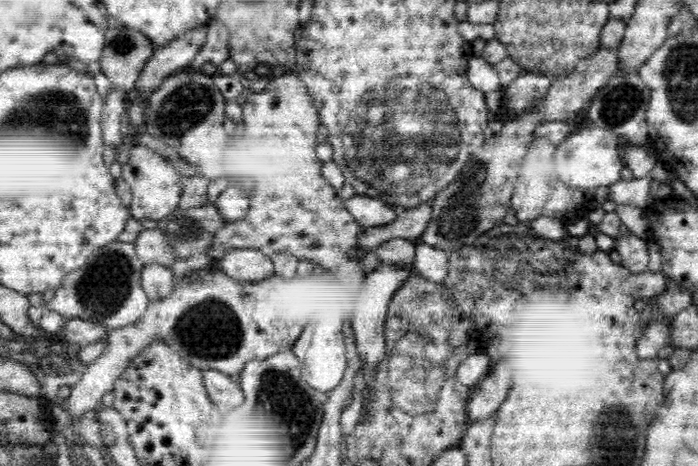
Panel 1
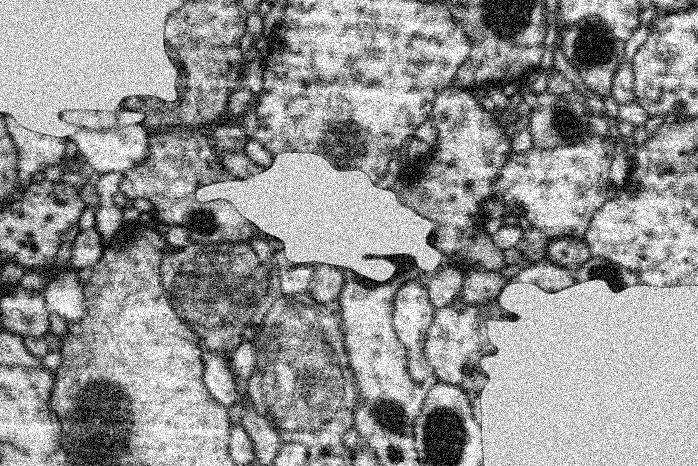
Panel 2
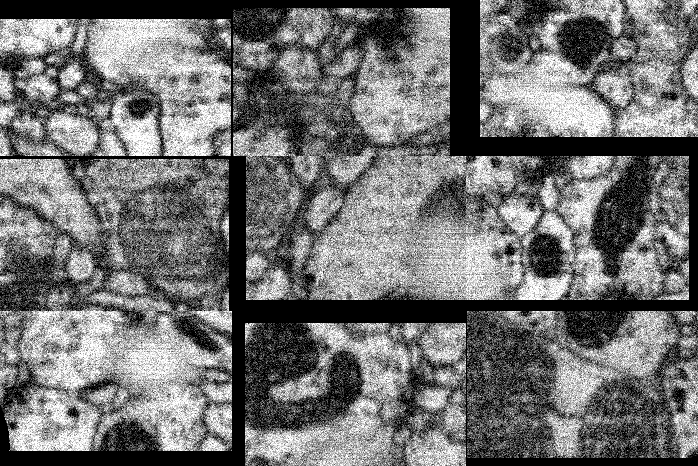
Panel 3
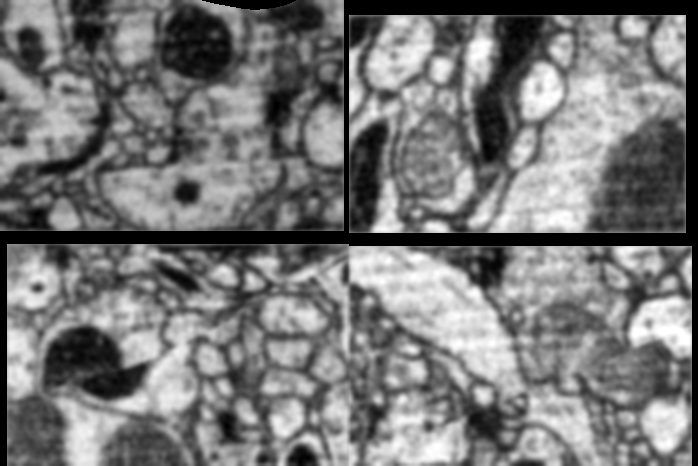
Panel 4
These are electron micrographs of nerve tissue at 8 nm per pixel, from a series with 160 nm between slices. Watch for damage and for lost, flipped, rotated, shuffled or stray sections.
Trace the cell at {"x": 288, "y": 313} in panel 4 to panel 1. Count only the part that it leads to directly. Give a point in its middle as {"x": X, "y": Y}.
{"x": 248, "y": 266}

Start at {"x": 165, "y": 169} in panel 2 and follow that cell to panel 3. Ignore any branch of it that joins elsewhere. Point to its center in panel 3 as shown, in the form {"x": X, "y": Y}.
{"x": 576, "y": 27}

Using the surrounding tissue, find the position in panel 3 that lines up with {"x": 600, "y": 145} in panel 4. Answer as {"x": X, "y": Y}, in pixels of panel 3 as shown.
{"x": 421, "y": 179}

